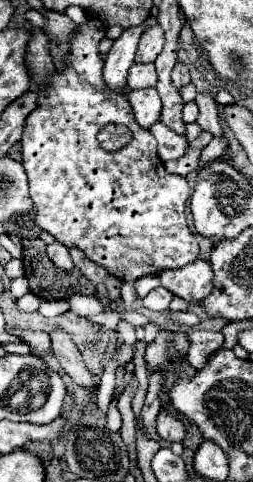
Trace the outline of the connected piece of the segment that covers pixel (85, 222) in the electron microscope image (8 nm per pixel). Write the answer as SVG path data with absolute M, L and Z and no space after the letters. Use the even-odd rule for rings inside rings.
M90 17L84 27L76 27L66 69L62 73L54 73L48 91L40 91L38 107L26 119L20 143L34 211L20 219L18 225L26 227L26 223L34 223L62 245L82 249L88 259L106 267L110 275L122 281L136 281L146 275L160 273L162 269L176 269L198 259L198 241L186 223L186 201L190 197L188 181L180 175L170 175L164 169L164 163L156 157L156 141L136 123L126 93L112 93L104 85L104 61L98 55L98 43L104 33L106 27L94 17ZM108 123L128 127L134 135L132 143L116 153L104 151L96 135Z

